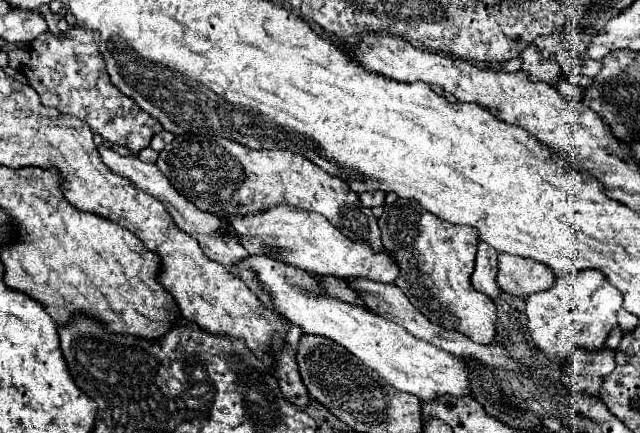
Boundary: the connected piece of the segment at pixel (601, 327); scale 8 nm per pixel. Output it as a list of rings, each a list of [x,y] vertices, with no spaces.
[[[581,270],[579,274],[557,278],[549,290],[525,298],[527,328],[535,344],[551,360],[563,364],[577,348],[599,350],[605,344],[609,330],[617,324],[621,300],[619,290],[615,290],[599,270]]]

